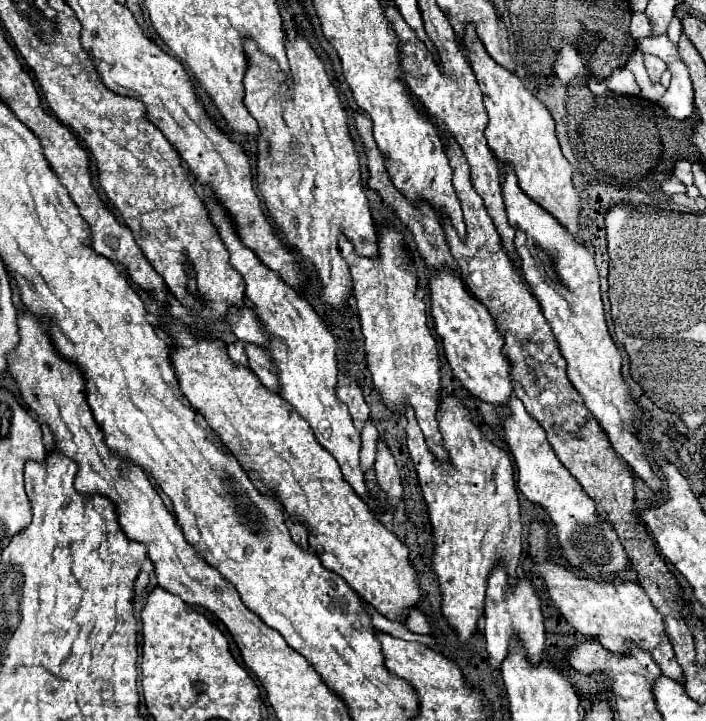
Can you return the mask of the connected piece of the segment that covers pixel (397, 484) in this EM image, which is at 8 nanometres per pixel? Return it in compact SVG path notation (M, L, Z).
M378 438L378 446L376 446L376 478L378 478L378 486L388 494L390 498L390 506L396 508L396 504L402 500L402 478L398 474L396 468L396 460L390 452L390 448Z

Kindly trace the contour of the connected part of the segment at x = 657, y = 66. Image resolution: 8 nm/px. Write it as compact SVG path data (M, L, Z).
M644 54L644 66L646 66L646 70L648 70L650 80L652 80L652 82L660 82L662 72L666 70L664 62L660 62L660 58L656 58L656 56L648 56L648 54Z

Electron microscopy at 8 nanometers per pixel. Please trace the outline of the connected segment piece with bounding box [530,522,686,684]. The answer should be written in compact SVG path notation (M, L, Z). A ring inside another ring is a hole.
M534 522L530 530L530 550L534 554L536 570L544 576L550 598L554 600L560 614L566 618L568 624L574 626L574 630L586 638L596 638L606 650L614 654L628 654L628 644L634 642L638 648L648 650L658 666L662 668L662 674L676 680L686 682L680 664L676 662L674 650L670 640L664 632L664 620L662 614L652 606L648 594L642 586L634 582L604 582L604 580L588 580L578 578L574 572L570 572L564 564L554 564L548 558L548 542L546 542L548 530L544 524Z

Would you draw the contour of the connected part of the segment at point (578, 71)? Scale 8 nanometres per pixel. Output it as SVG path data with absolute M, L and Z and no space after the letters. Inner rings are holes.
M570 42L560 44L560 54L554 62L554 72L562 82L572 82L574 78L584 78L584 64Z

